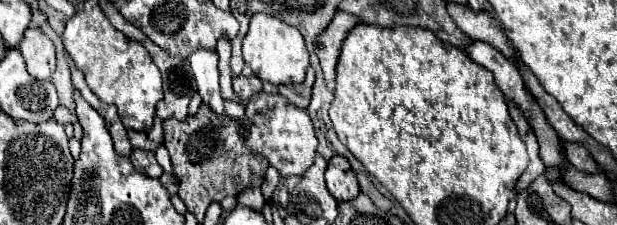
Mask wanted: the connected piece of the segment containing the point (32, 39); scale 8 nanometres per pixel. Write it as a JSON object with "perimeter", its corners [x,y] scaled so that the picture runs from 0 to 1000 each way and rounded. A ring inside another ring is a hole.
{"perimeter":[[[47,120],[31,200],[31,227],[41,253],[44,307],[53,342],[60,351],[83,342],[83,324],[89,316],[89,200],[66,129]]]}

